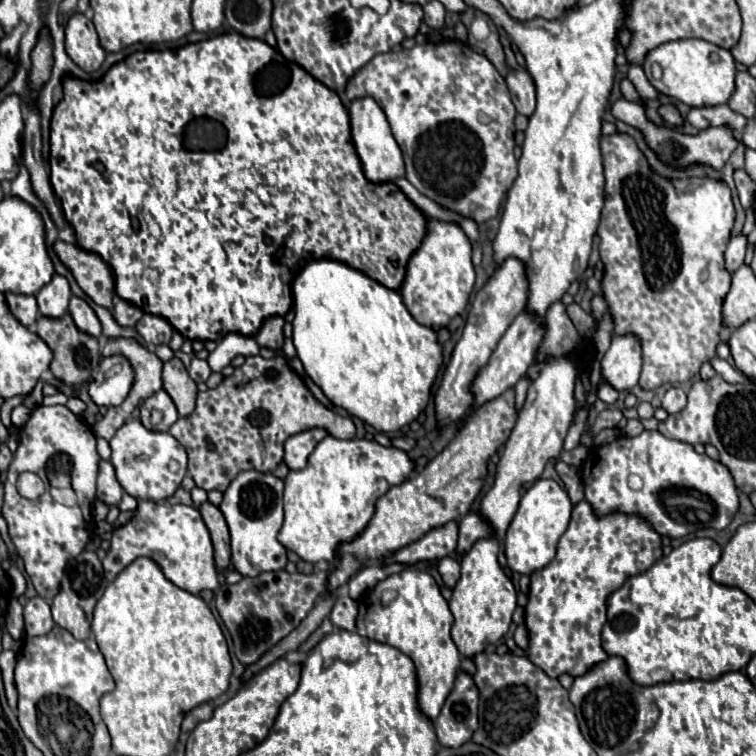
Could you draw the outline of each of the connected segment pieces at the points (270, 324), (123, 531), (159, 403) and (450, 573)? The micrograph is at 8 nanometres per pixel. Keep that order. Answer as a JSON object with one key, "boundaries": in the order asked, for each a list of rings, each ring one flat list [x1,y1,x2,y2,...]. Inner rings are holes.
{"boundaries":[[[270,317,270,319,266,319,262,329,254,337,256,343,260,347,272,349,272,351,282,351,282,345,284,345,282,327,284,327,284,319,282,317]],[[140,501,136,515,122,527,118,527,110,539,112,547,106,555,104,573,108,581,114,581,116,575,130,565,138,557,154,559,164,575,188,593,200,593,204,589,216,591,220,587,218,569,214,563,214,547,208,535,208,527,204,527,202,515,196,507,188,505,168,505,168,503,152,503]],[[162,389,162,391,158,391,158,393,150,399,150,403,146,401,146,405,150,405,150,409,160,409,160,411,164,413,162,423,160,423,160,425,156,425,156,431,168,431,168,429,170,429,170,425,172,425,172,423,176,423,176,419,178,419,176,405,172,403,170,395,168,395,164,389]],[[444,557,438,563,438,573,442,575,442,581,446,587,456,587,458,579,460,579,460,565,454,557]]]}

